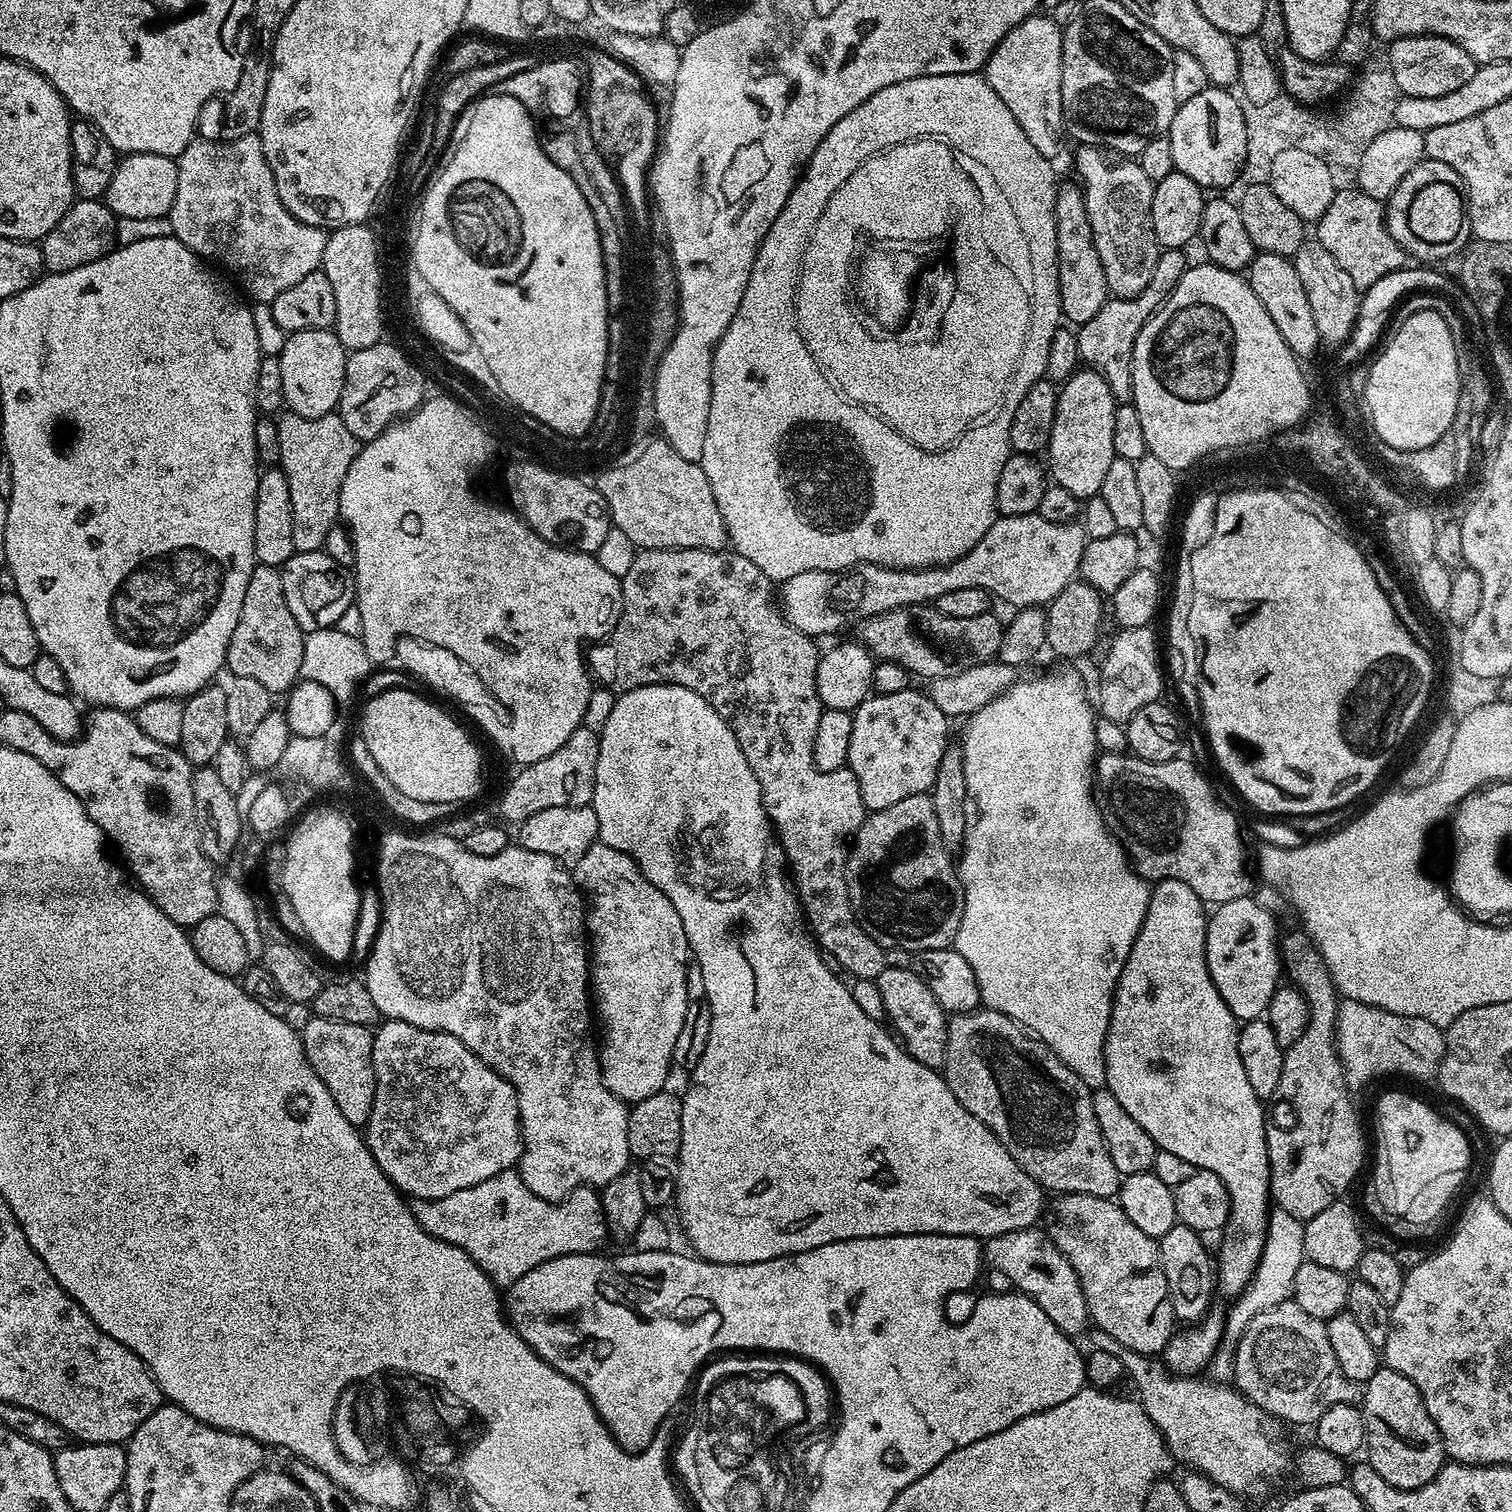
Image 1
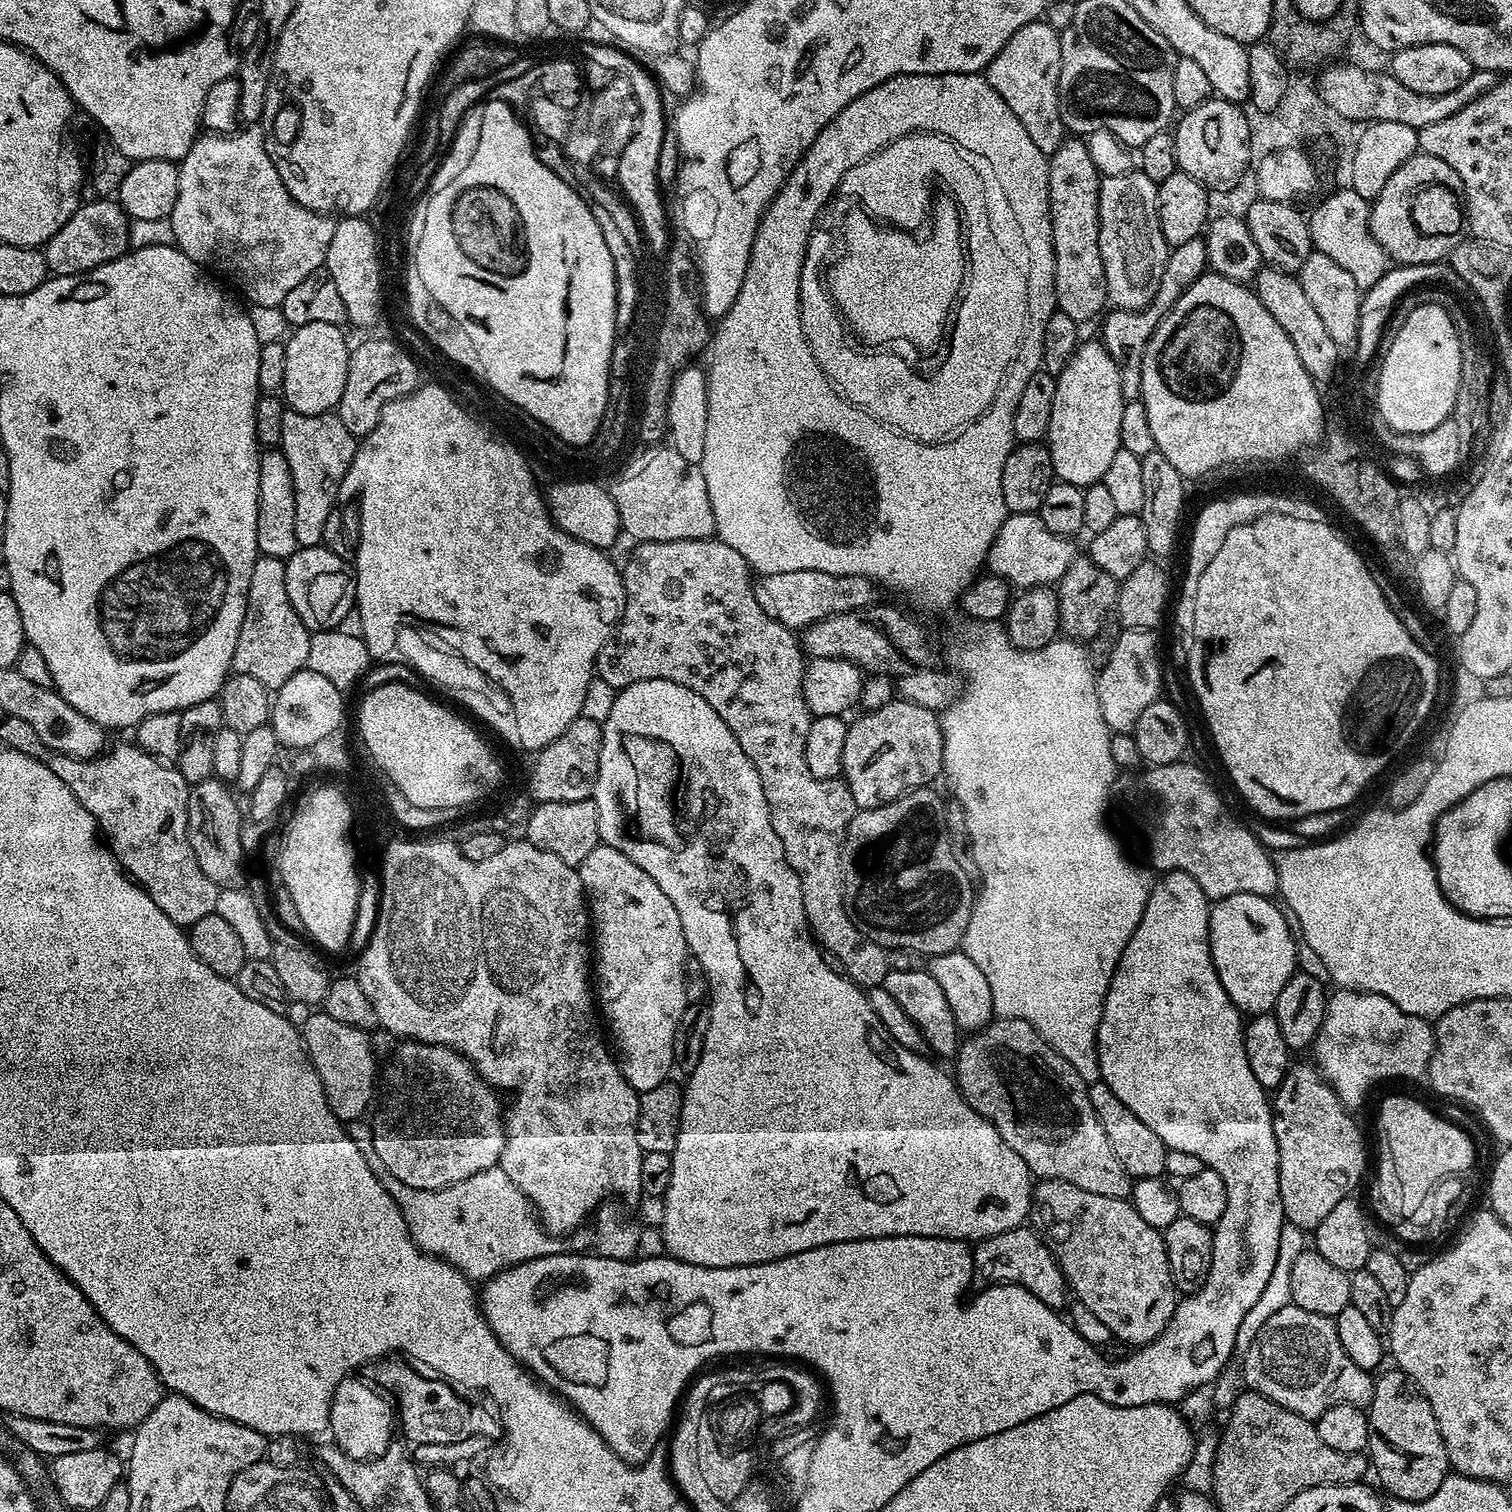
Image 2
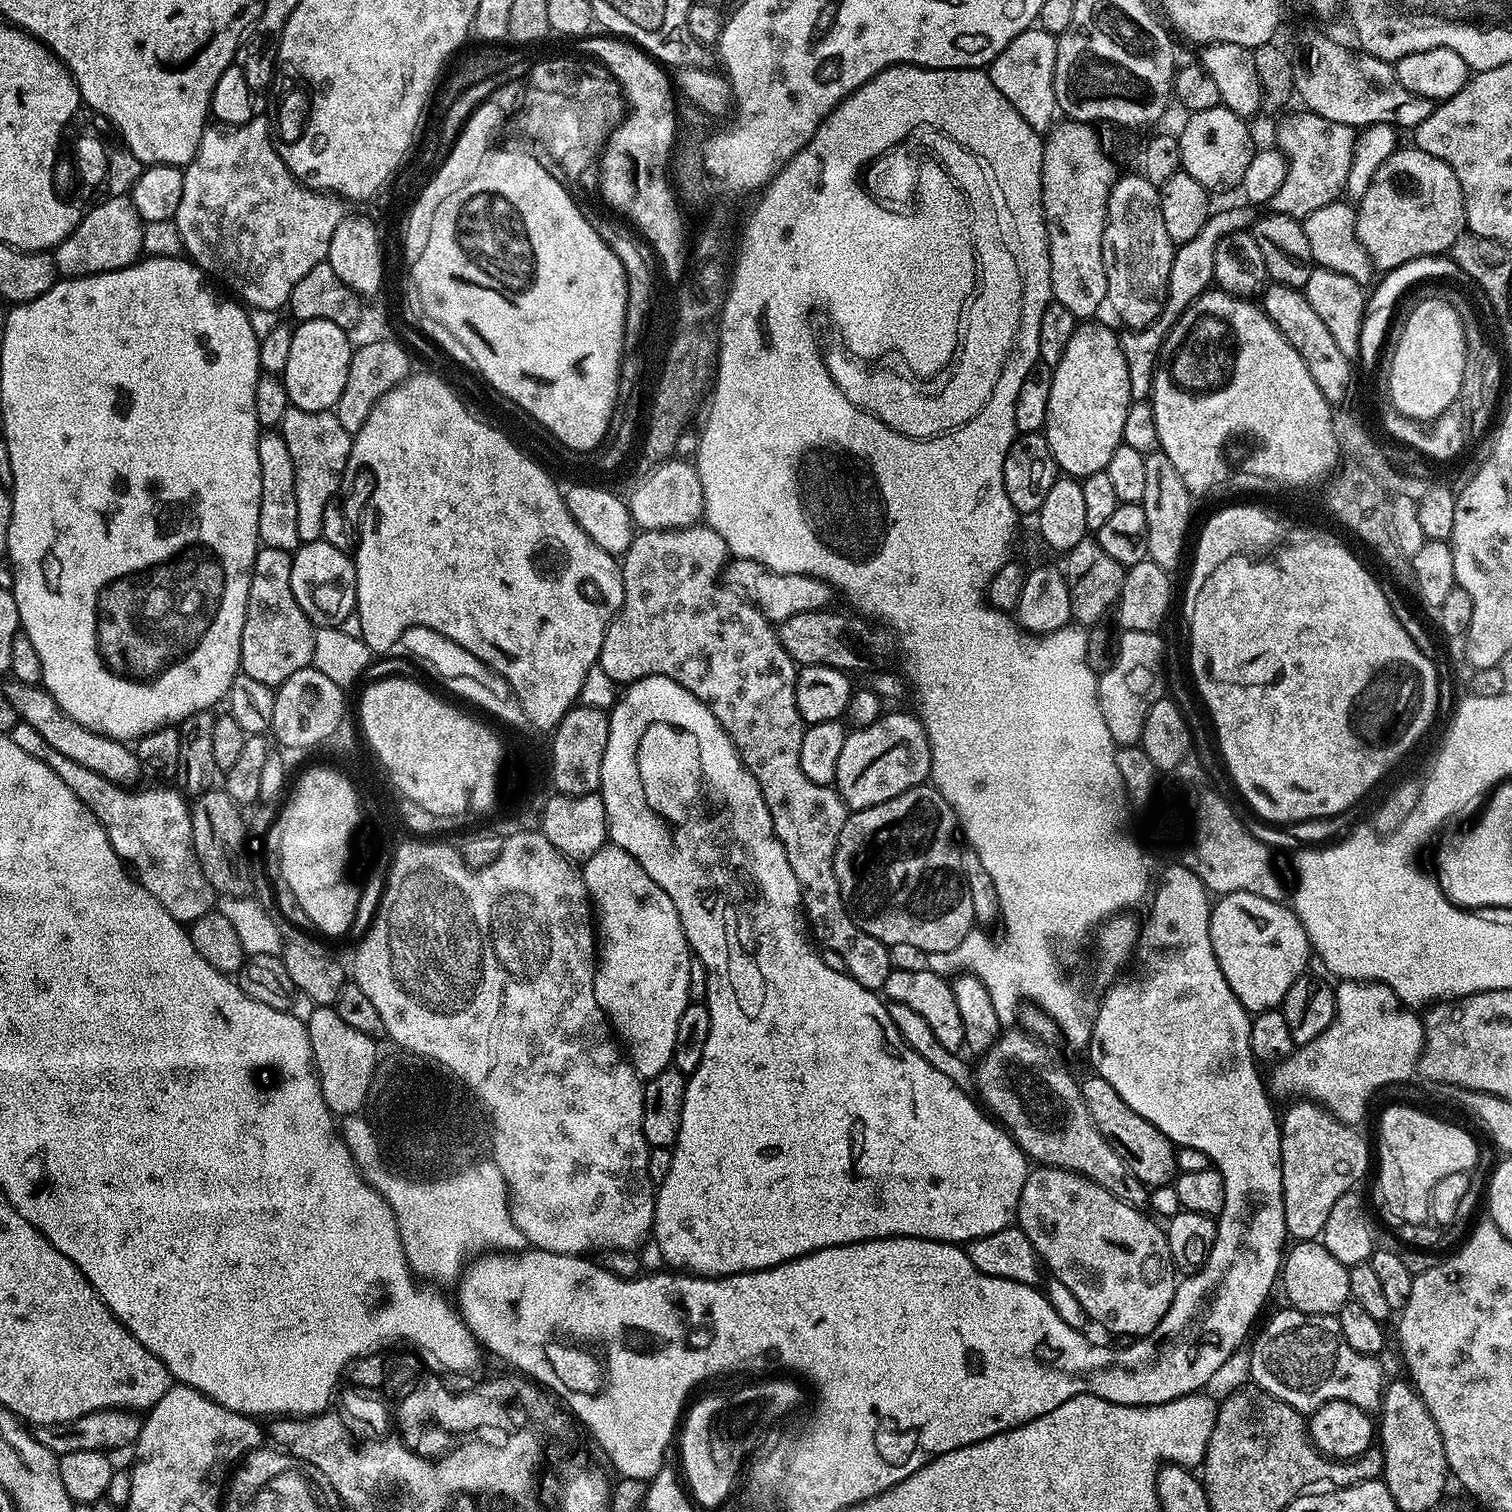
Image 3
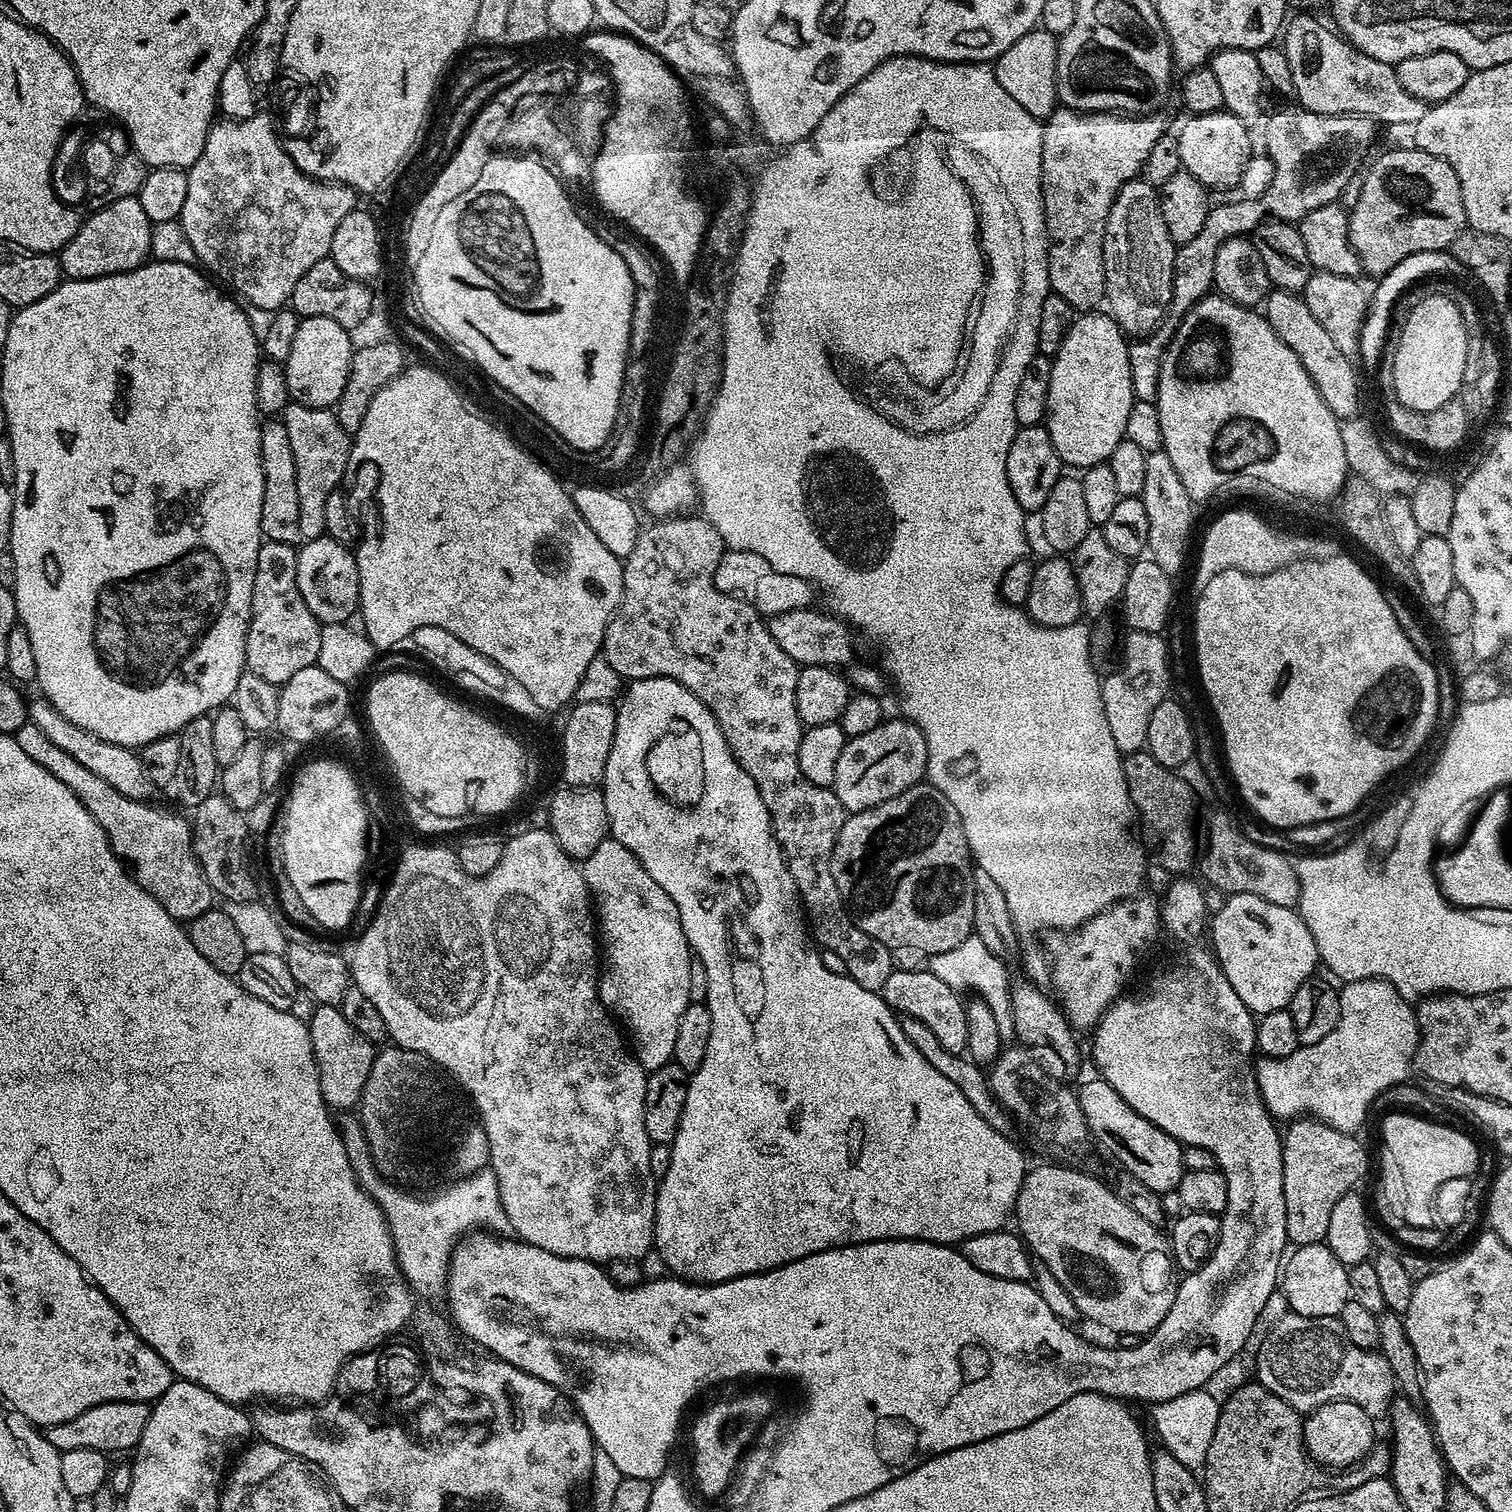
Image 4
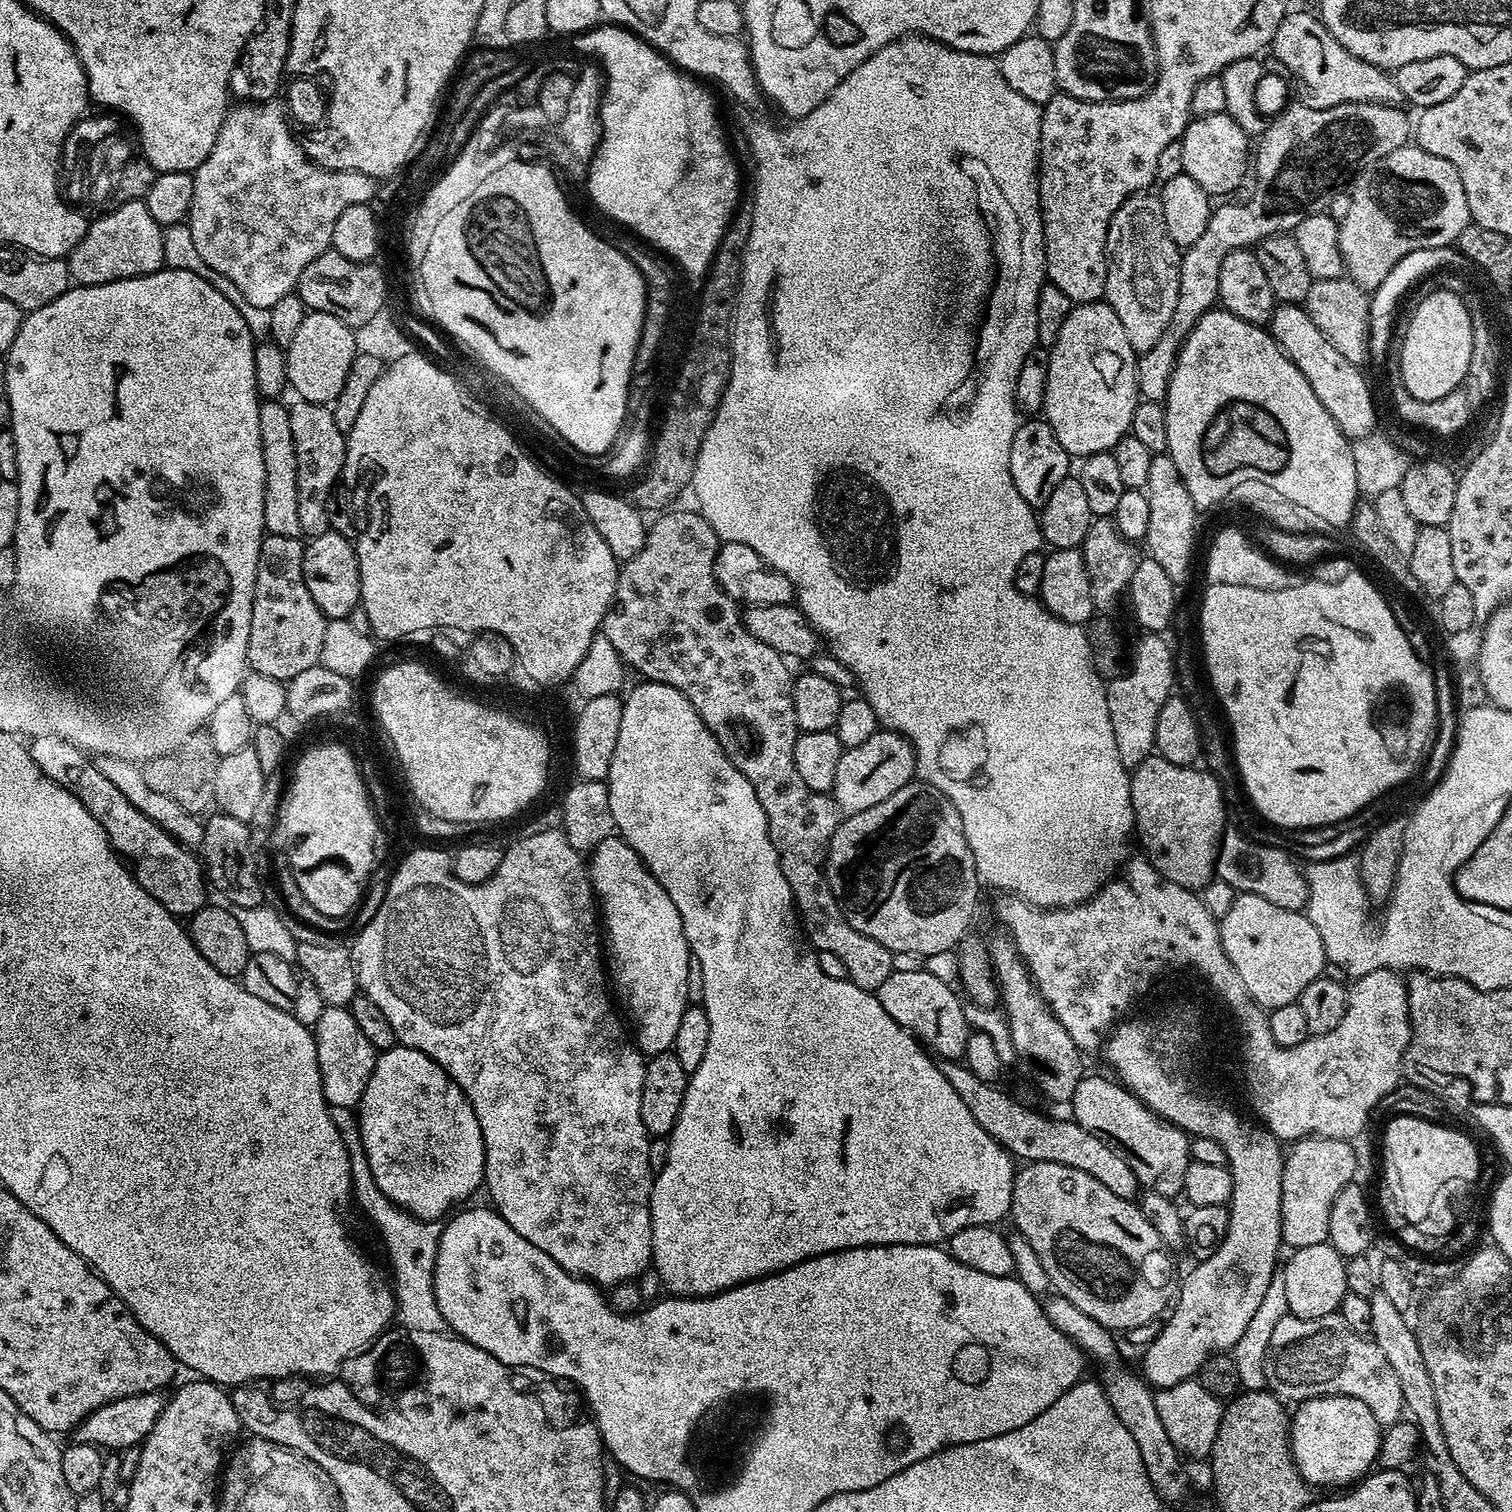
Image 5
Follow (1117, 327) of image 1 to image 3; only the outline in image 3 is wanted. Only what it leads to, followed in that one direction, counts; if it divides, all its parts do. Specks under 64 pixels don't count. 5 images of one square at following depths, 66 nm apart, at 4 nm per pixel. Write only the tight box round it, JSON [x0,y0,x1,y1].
[1119,207,1253,400]

